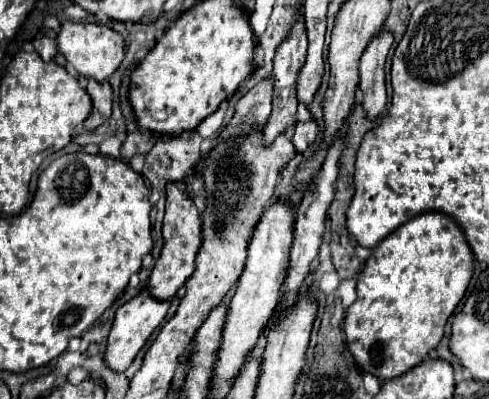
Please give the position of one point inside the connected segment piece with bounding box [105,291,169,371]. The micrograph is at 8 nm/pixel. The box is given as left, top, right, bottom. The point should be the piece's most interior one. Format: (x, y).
(135, 320)

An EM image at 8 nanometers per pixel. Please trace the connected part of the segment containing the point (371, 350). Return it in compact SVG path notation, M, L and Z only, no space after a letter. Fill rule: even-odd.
M443 213L417 215L395 229L389 237L385 237L365 261L365 267L357 279L357 299L345 311L343 331L357 367L385 381L401 377L403 373L419 365L441 341L447 319L463 299L471 275L473 253L463 237L461 227Z

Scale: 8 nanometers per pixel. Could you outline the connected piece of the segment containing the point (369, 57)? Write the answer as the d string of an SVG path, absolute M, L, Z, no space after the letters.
M381 31L377 37L373 37L373 41L369 43L359 63L359 77L361 77L359 89L363 91L363 107L369 119L375 119L387 103L383 67L385 67L385 57L387 57L391 43L393 41L389 39L389 35Z

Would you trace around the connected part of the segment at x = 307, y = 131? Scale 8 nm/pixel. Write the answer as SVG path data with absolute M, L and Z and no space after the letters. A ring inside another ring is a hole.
M299 121L295 125L293 137L291 137L295 151L305 151L307 147L311 147L313 141L315 141L315 137L317 137L317 133L319 133L319 129L317 129L315 121L305 121L305 123Z

